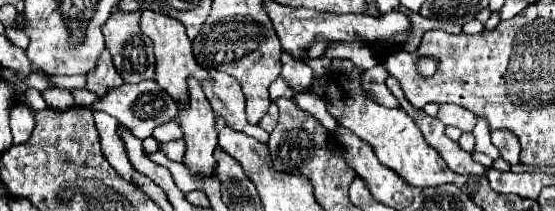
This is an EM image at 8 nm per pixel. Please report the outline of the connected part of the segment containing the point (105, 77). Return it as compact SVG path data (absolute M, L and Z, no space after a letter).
M104 49L102 55L100 55L100 59L98 59L96 69L86 75L86 89L92 91L92 93L96 93L96 95L100 95L100 97L104 97L106 89L118 87L122 83L124 81L120 77L120 73L114 69L110 53Z

